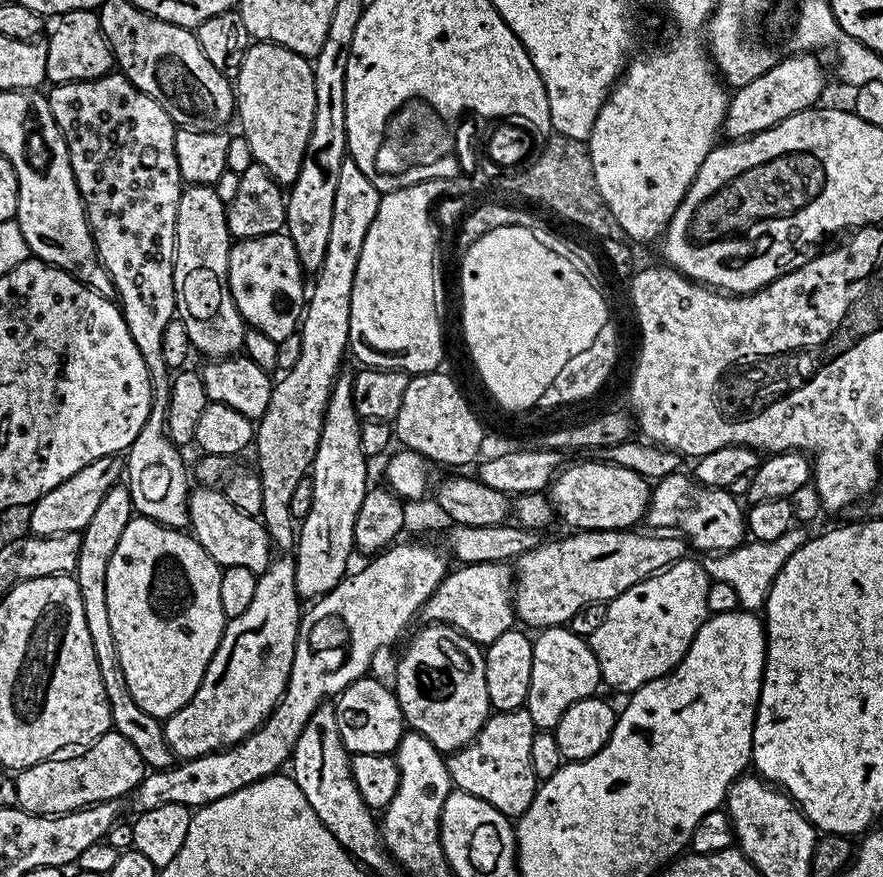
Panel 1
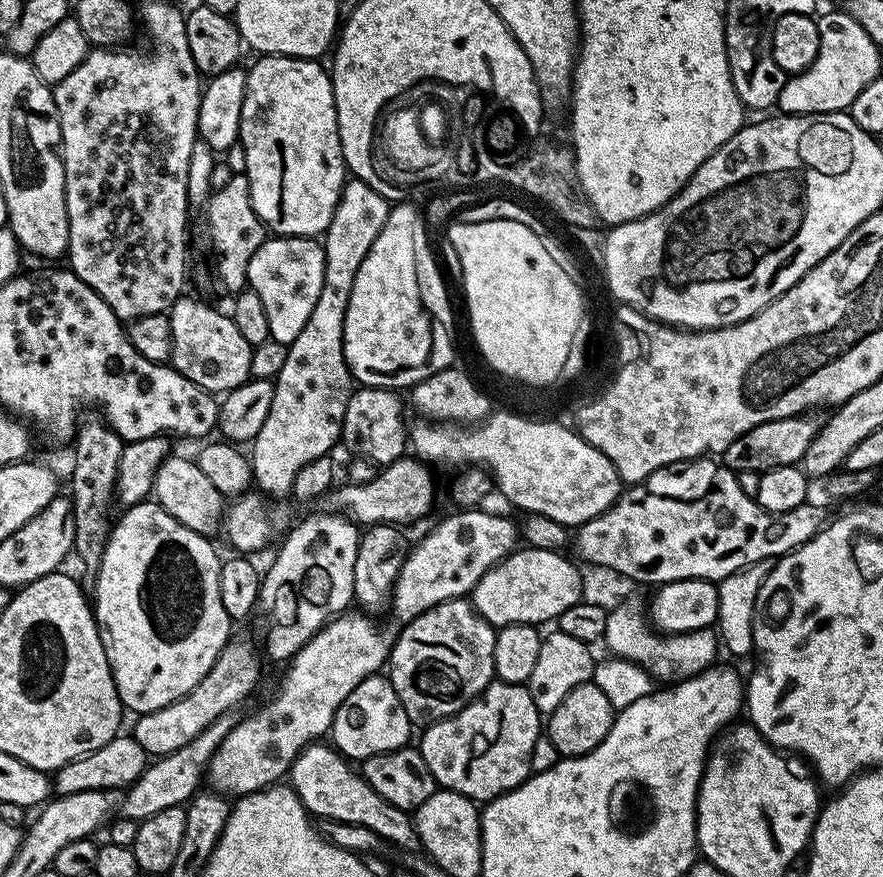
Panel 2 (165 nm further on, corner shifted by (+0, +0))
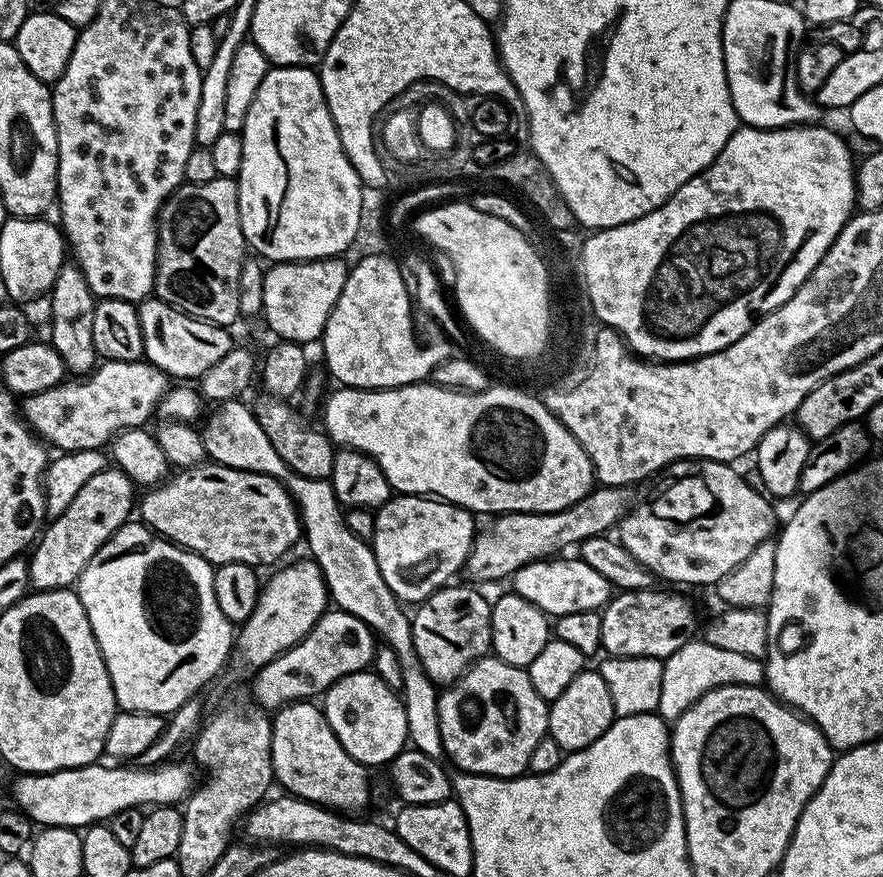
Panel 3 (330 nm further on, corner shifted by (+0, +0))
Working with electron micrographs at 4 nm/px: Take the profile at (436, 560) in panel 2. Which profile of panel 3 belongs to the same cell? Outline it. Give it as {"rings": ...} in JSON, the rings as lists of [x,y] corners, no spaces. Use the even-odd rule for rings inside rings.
{"rings":[[[593,487],[586,498],[557,512],[505,512],[489,528],[481,527],[467,559],[466,572],[480,580],[510,578],[522,566],[535,560],[555,557],[563,548],[579,546],[586,538],[611,533],[634,503],[633,489]]]}

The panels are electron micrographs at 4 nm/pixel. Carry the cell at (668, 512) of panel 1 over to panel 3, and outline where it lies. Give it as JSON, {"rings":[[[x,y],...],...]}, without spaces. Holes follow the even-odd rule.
{"rings":[[[677,460],[670,468],[673,480],[666,481],[664,488],[658,489],[649,500],[644,500],[641,504],[640,501],[633,503],[628,513],[624,515],[623,520],[620,521],[618,525],[618,539],[621,546],[626,550],[630,550],[630,554],[634,554],[634,558],[638,558],[638,562],[642,562],[642,566],[646,566],[652,572],[653,577],[660,579],[661,576],[662,579],[669,580],[672,583],[669,585],[708,584],[708,586],[715,586],[726,574],[730,574],[730,570],[734,570],[742,562],[746,562],[746,557],[754,550],[754,546],[758,546],[767,540],[772,540],[778,528],[776,512],[772,509],[773,501],[764,492],[754,490],[751,483],[747,479],[742,480],[739,474],[732,468],[735,467],[723,460]]]}

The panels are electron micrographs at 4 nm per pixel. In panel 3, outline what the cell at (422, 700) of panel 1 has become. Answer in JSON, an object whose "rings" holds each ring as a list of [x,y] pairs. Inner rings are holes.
{"rings":[[[445,586],[411,613],[414,650],[437,685],[457,680],[471,664],[489,655],[492,646],[492,606],[489,597],[472,588]]]}

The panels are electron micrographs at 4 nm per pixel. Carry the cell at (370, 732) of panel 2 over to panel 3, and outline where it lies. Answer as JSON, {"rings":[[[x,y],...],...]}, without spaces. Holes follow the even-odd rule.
{"rings":[[[374,671],[355,672],[331,684],[322,697],[322,707],[324,716],[330,722],[338,742],[342,742],[344,749],[360,764],[365,766],[387,765],[398,753],[405,751],[408,727],[401,697],[386,682],[380,680]]]}

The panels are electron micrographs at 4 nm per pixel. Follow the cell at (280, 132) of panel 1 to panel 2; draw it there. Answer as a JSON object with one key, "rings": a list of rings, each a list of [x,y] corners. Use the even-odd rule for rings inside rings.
{"rings":[[[261,55],[260,60],[253,68],[247,69],[246,90],[242,98],[242,118],[240,119],[239,143],[246,150],[246,175],[250,182],[250,198],[258,218],[264,223],[269,233],[277,236],[307,236],[309,238],[323,237],[324,232],[330,226],[330,218],[334,218],[334,210],[338,206],[338,198],[342,194],[346,183],[346,165],[344,151],[340,145],[340,131],[338,130],[338,118],[336,117],[336,103],[334,102],[334,90],[332,89],[332,77],[329,69],[320,65],[319,59],[302,60],[299,56],[270,56]]]}

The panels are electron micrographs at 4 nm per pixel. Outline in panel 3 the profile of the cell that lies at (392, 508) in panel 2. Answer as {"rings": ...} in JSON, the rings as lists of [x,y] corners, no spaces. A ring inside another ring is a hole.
{"rings":[[[205,462],[177,471],[145,492],[148,493],[138,500],[139,519],[152,531],[173,540],[181,548],[188,548],[194,554],[206,558],[213,566],[230,562],[261,566],[260,564],[272,564],[275,560],[283,561],[283,556],[302,540],[302,521],[296,502],[288,489],[273,476]]]}

